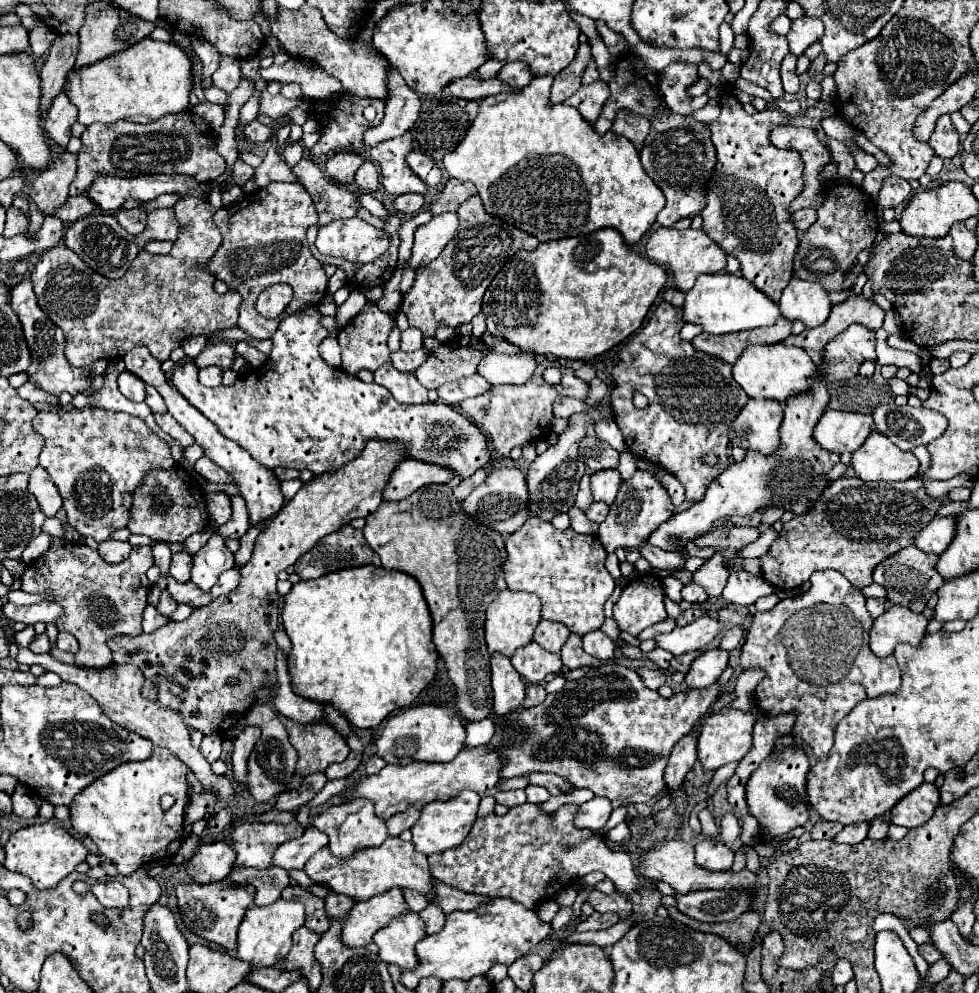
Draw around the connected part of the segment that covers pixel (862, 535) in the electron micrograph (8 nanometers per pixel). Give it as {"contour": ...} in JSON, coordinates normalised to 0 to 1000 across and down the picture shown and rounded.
{"contour":[[[857,481],[841,493],[837,506],[832,506],[824,518],[812,520],[808,526],[800,528],[796,542],[788,548],[785,556],[775,562],[779,582],[792,592],[810,594],[822,588],[830,576],[849,572],[863,578],[873,592],[882,592],[892,586],[890,578],[900,564],[933,548],[935,536],[955,522],[957,512],[959,508],[945,497],[941,481],[928,481],[922,485],[882,485],[879,481]]]}

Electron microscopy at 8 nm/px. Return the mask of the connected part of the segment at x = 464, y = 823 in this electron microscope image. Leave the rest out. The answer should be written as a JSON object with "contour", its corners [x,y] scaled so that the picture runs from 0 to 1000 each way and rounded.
{"contour":[[[473,796],[467,804],[457,806],[457,808],[440,808],[440,810],[436,810],[430,816],[428,826],[420,834],[424,856],[438,862],[438,860],[453,858],[453,856],[469,852],[477,844],[483,828],[487,826],[487,814],[489,814],[489,800],[485,800],[481,796]]]}

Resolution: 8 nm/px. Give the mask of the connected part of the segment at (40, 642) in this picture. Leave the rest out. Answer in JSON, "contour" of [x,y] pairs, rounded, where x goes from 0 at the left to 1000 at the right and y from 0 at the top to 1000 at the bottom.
{"contour":[[[48,638],[36,640],[36,642],[32,645],[32,649],[30,649],[30,655],[32,655],[32,657],[36,657],[36,659],[48,659],[48,657],[50,657],[50,653],[52,653],[52,649],[50,649]]]}

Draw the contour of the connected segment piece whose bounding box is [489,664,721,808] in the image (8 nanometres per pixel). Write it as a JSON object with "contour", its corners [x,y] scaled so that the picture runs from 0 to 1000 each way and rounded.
{"contour":[[[624,669],[624,671],[612,671],[612,673],[602,673],[602,677],[591,683],[591,685],[579,685],[575,695],[573,697],[567,697],[567,699],[559,699],[557,707],[551,709],[551,711],[544,711],[544,713],[532,713],[532,715],[526,715],[522,719],[516,719],[514,723],[506,723],[506,739],[504,743],[499,745],[499,751],[502,755],[508,755],[512,761],[514,761],[514,773],[512,773],[512,783],[526,783],[526,781],[534,781],[534,779],[542,779],[542,777],[565,777],[569,781],[575,781],[577,785],[581,785],[585,790],[585,794],[602,794],[608,802],[616,802],[616,804],[622,804],[626,814],[630,812],[638,812],[638,810],[651,810],[651,808],[663,808],[667,802],[673,802],[679,792],[679,785],[677,785],[677,775],[681,771],[681,763],[685,759],[685,753],[692,749],[692,745],[700,739],[706,737],[706,733],[712,729],[712,725],[722,719],[724,711],[734,703],[736,699],[736,691],[732,689],[726,689],[724,693],[718,693],[718,695],[702,695],[702,697],[694,697],[694,699],[687,699],[685,703],[677,703],[673,701],[671,697],[667,695],[661,695],[661,691],[657,691],[657,685],[653,685],[653,679],[645,673],[638,673],[638,671],[630,671],[630,669]]]}

